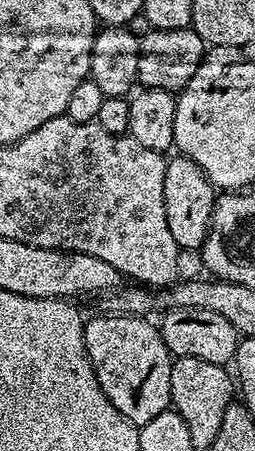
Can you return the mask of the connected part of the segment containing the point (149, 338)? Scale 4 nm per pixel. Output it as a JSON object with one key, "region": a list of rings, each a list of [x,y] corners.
{"region":[[[99,315],[88,317],[84,323],[84,346],[88,352],[90,363],[94,367],[94,375],[110,403],[118,407],[120,414],[132,425],[141,426],[150,423],[157,415],[169,412],[172,405],[170,391],[170,371],[172,370],[173,356],[169,353],[166,343],[162,339],[159,328],[146,317],[113,317]]]}

